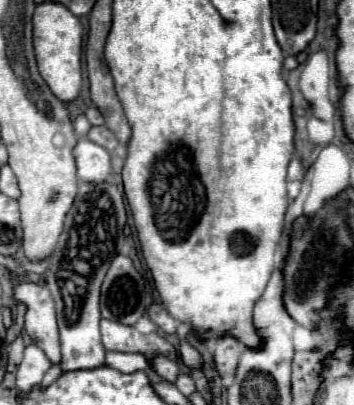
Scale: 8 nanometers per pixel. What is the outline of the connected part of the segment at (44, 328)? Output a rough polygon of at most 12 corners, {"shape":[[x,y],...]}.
{"shape":[[19,282],[25,330],[59,364],[59,328],[49,288]]}

